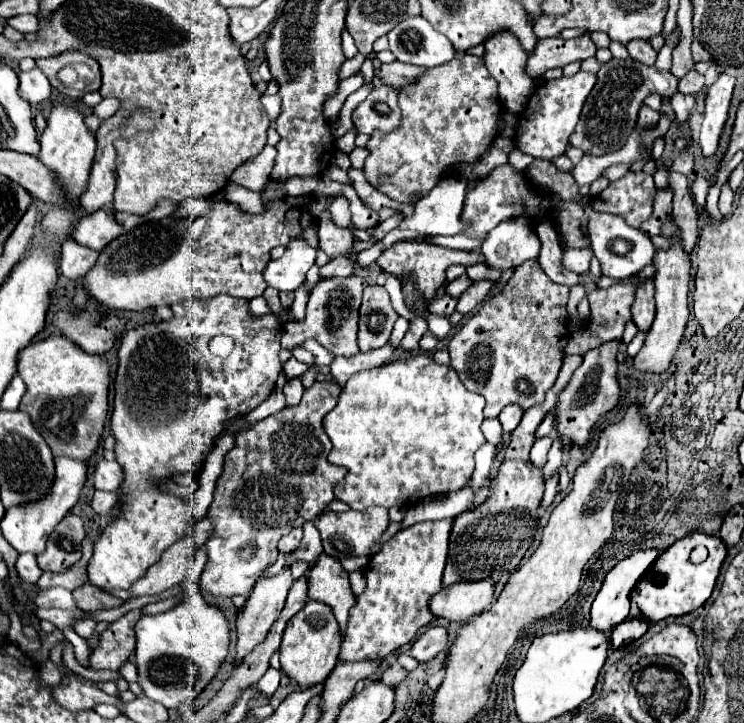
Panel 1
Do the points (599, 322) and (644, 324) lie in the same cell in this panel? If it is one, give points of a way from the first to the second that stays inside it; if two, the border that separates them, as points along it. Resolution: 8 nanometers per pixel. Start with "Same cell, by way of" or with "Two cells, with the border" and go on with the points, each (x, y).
Two cells, with the border (628, 281), (631, 282), (633, 286), (635, 286), (635, 297), (633, 298), (633, 303), (631, 306), (631, 319)

